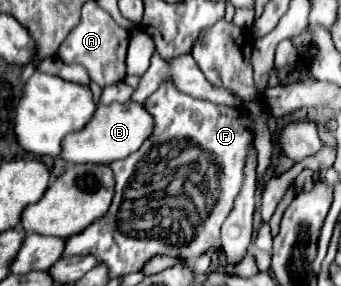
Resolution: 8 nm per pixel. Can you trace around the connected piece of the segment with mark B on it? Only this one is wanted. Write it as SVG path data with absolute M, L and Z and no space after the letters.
M126 101L126 103L110 103L98 105L92 121L80 129L78 133L68 133L62 139L62 153L60 159L68 163L100 163L110 165L112 161L126 159L130 153L138 151L140 145L150 137L154 129L154 121L144 109L144 105Z

